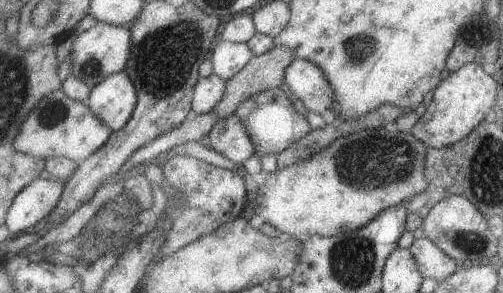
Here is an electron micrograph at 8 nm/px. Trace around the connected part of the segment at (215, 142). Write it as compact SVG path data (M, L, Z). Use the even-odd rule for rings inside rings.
M236 114L218 120L208 135L211 148L235 164L244 163L258 155L247 129L243 119Z

